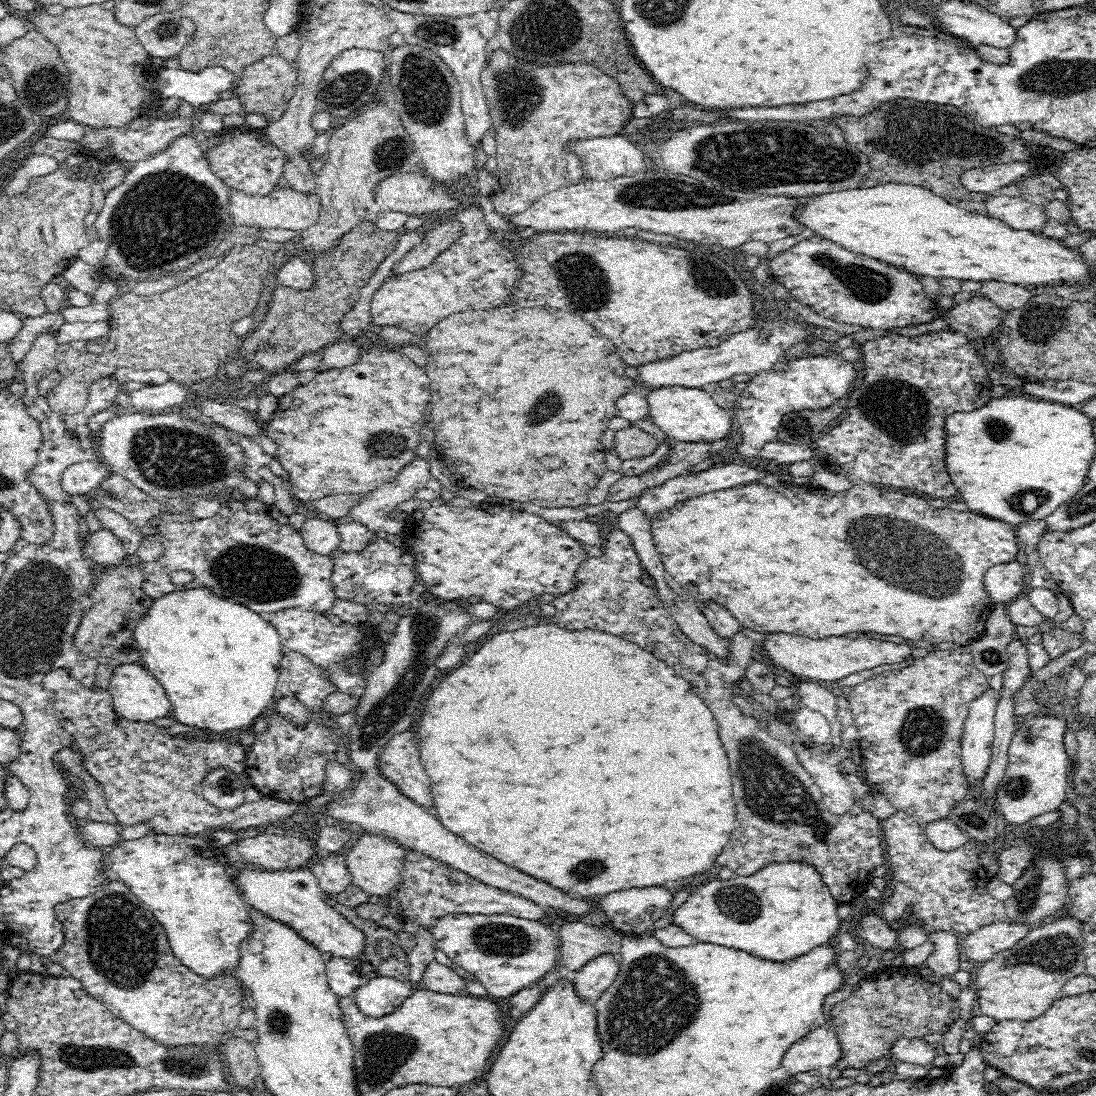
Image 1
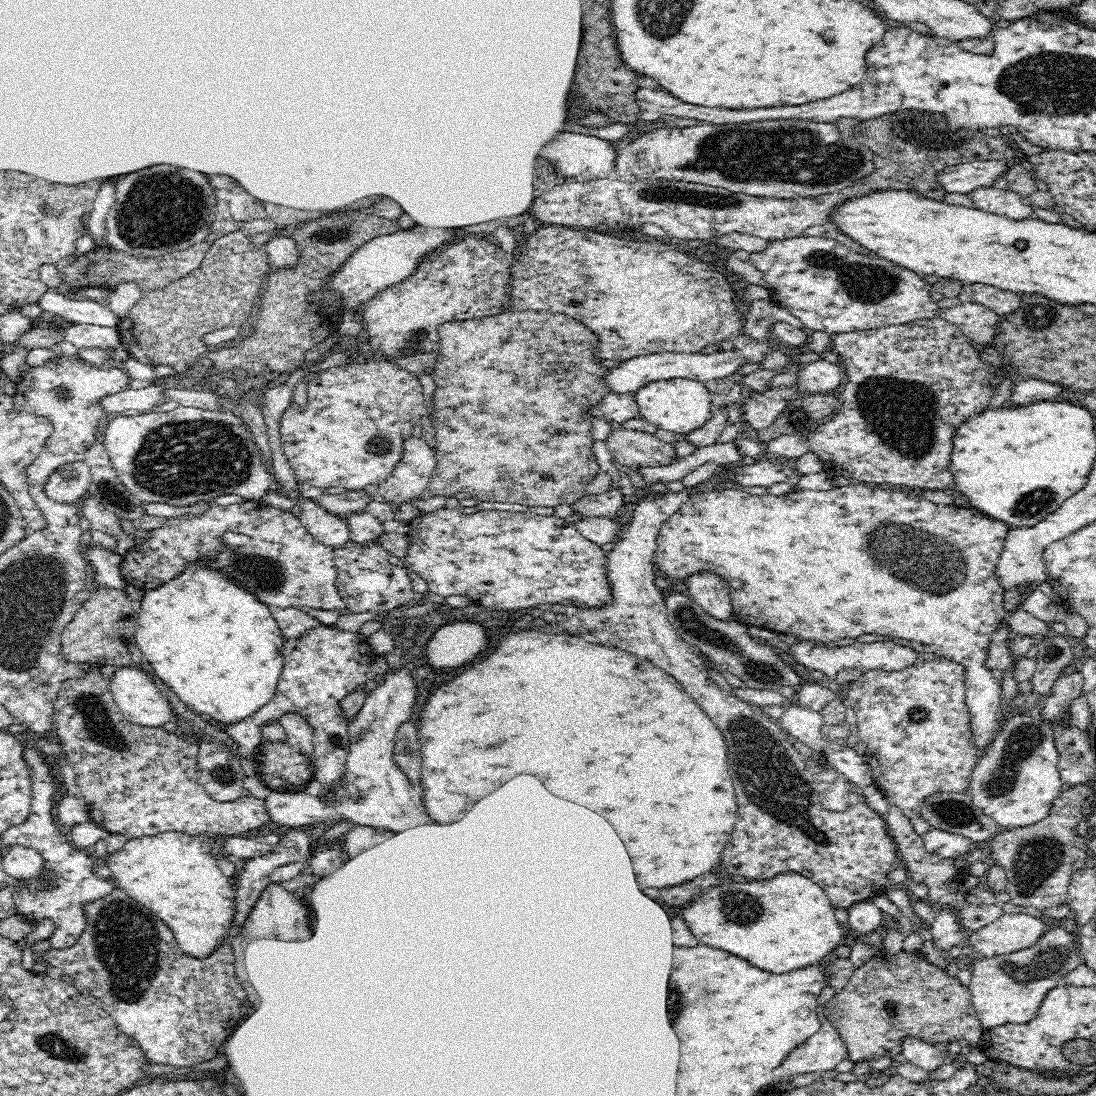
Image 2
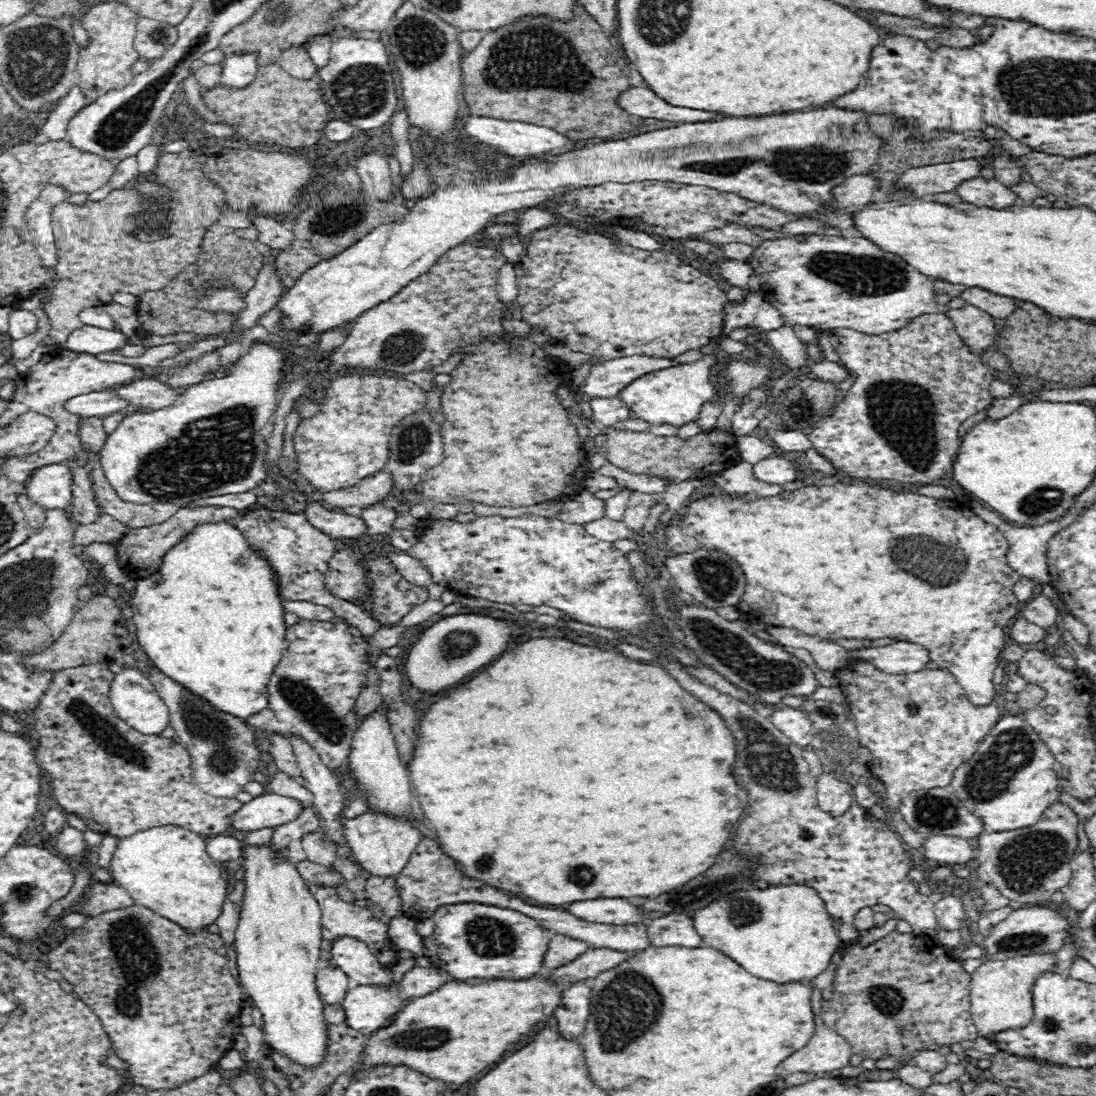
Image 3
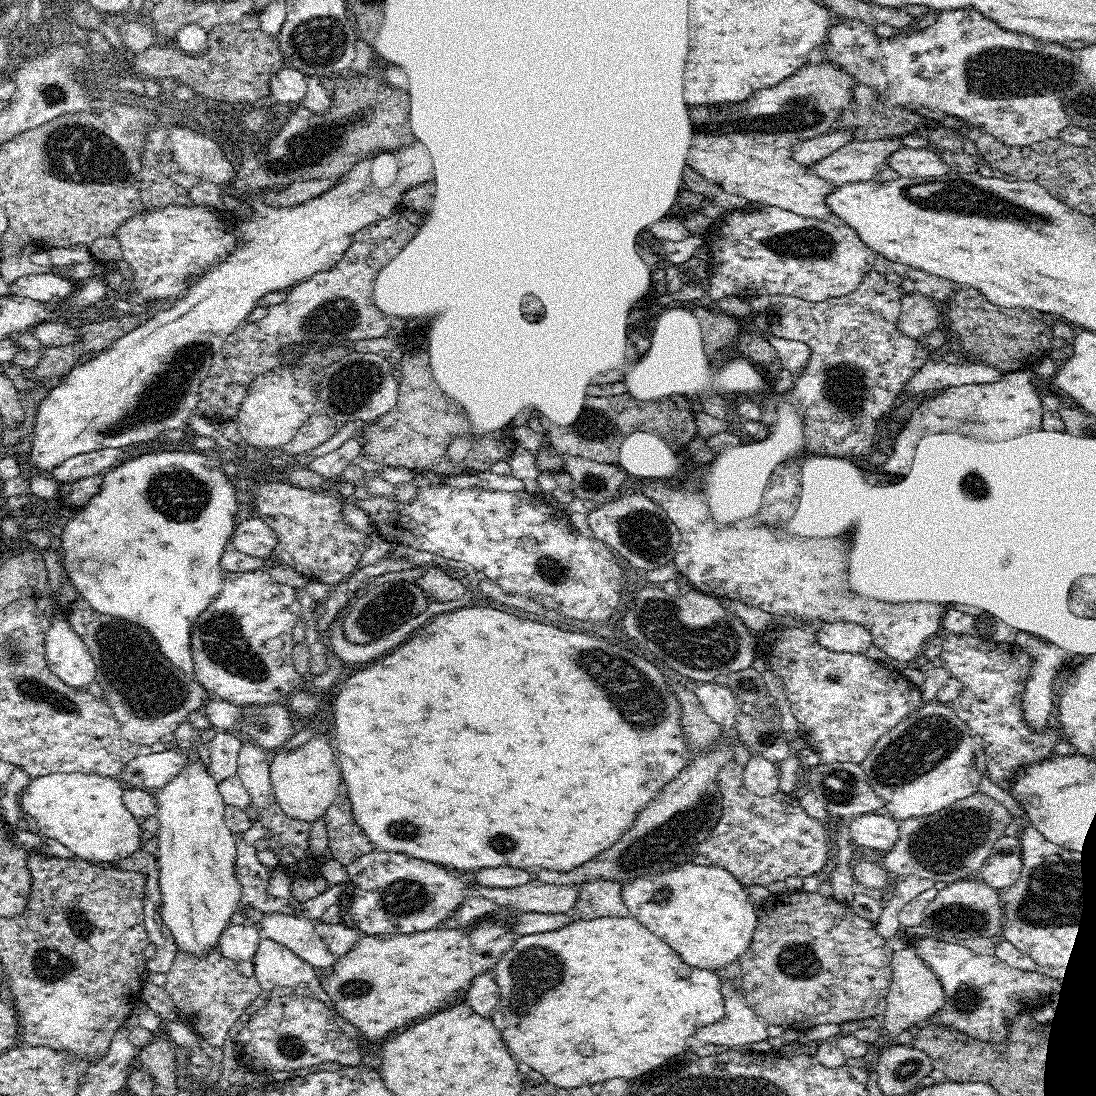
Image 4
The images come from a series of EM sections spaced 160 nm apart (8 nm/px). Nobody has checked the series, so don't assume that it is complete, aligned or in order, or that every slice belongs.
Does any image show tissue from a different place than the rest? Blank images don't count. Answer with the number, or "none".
none

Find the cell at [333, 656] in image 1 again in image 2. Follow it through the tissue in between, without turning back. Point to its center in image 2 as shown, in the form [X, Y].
[296, 624]

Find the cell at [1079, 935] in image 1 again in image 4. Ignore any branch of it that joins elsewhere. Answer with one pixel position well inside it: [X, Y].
[917, 993]

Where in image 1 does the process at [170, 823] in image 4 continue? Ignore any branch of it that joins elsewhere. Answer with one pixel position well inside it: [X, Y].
[305, 1057]

